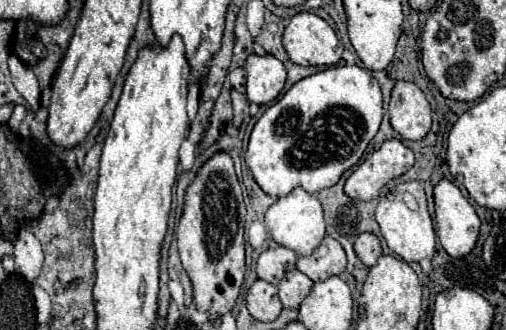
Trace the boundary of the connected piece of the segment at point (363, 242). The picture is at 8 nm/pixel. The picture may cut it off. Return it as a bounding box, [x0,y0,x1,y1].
[355,233,381,267]

